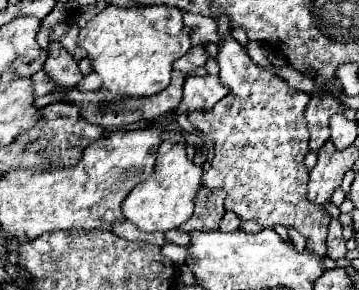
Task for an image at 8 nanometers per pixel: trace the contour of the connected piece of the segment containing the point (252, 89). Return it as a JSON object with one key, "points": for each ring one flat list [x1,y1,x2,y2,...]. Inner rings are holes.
{"points":[[220,16,218,26,220,34,224,36,224,44,220,46,216,60,220,66,220,82,228,86,230,94,222,98,210,112,194,111,188,114,190,124,214,140,214,158,210,162,210,170,202,174,202,184,210,190,224,190,226,210,236,212,242,220,256,220,262,228,274,228,276,224,294,228,306,238,308,250,316,252,316,256,326,256,326,234,332,216,322,206,308,202,306,198,308,170,304,166,304,156,308,154,308,128,304,122,304,110,310,96,256,66,246,50,230,36,230,24,224,16]]}

